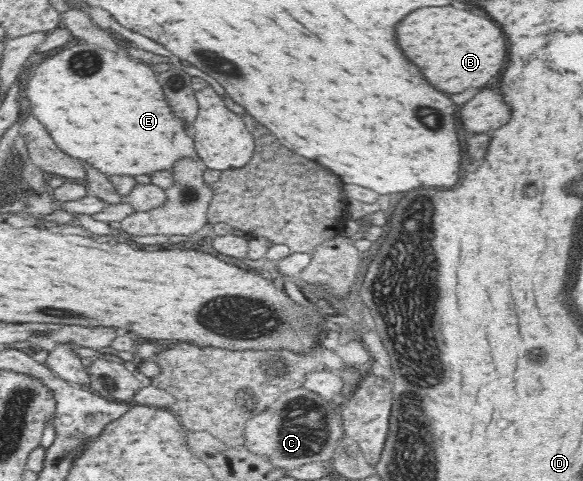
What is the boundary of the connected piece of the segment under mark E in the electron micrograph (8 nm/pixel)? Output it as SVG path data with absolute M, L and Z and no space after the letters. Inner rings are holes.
M71 40L32 66L27 81L26 97L33 107L31 109L33 115L47 127L47 131L51 133L61 151L81 161L87 161L89 165L97 167L107 175L131 175L131 177L151 175L153 171L171 169L171 165L183 157L191 157L200 162L200 157L195 151L195 141L185 133L183 121L177 119L167 107L165 95L161 91L161 85L157 83L153 69L124 50L114 52L103 49L97 44ZM85 46L89 53L97 55L99 63L97 67L87 69L87 77L81 77L75 69L77 69L77 57L85 53ZM101 81L107 81L107 89L97 89Z

